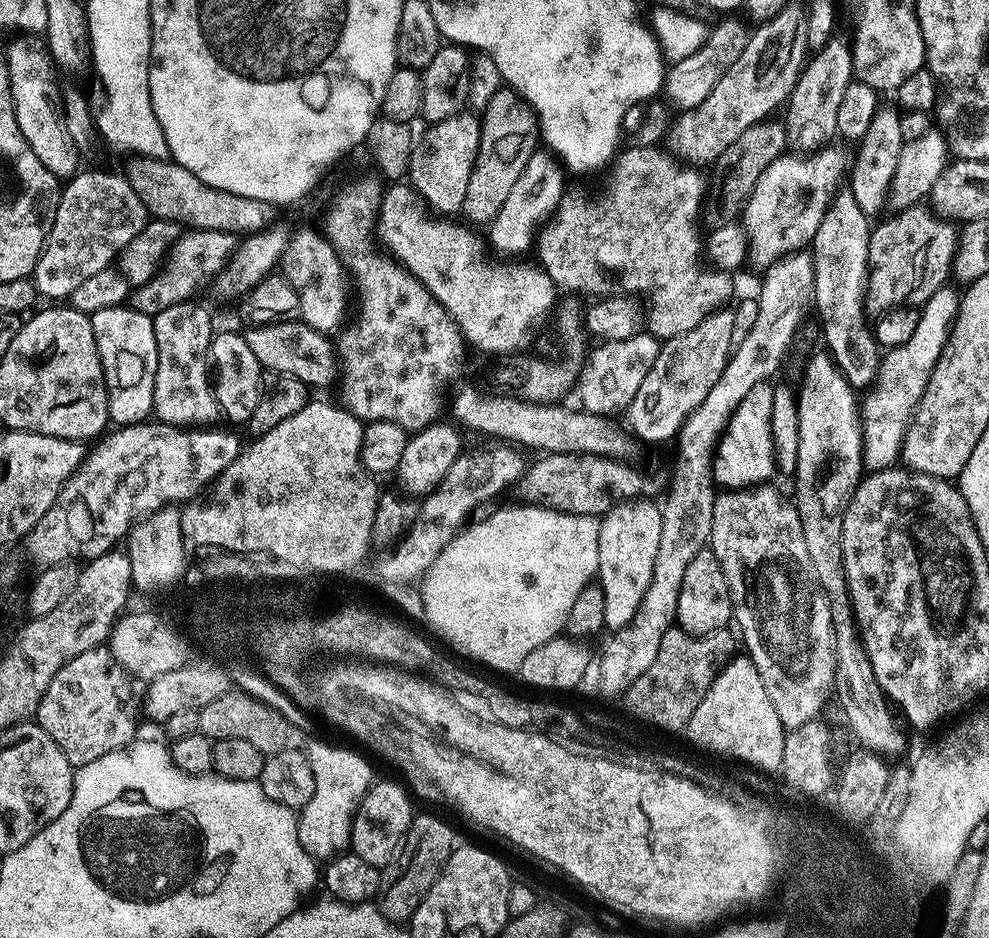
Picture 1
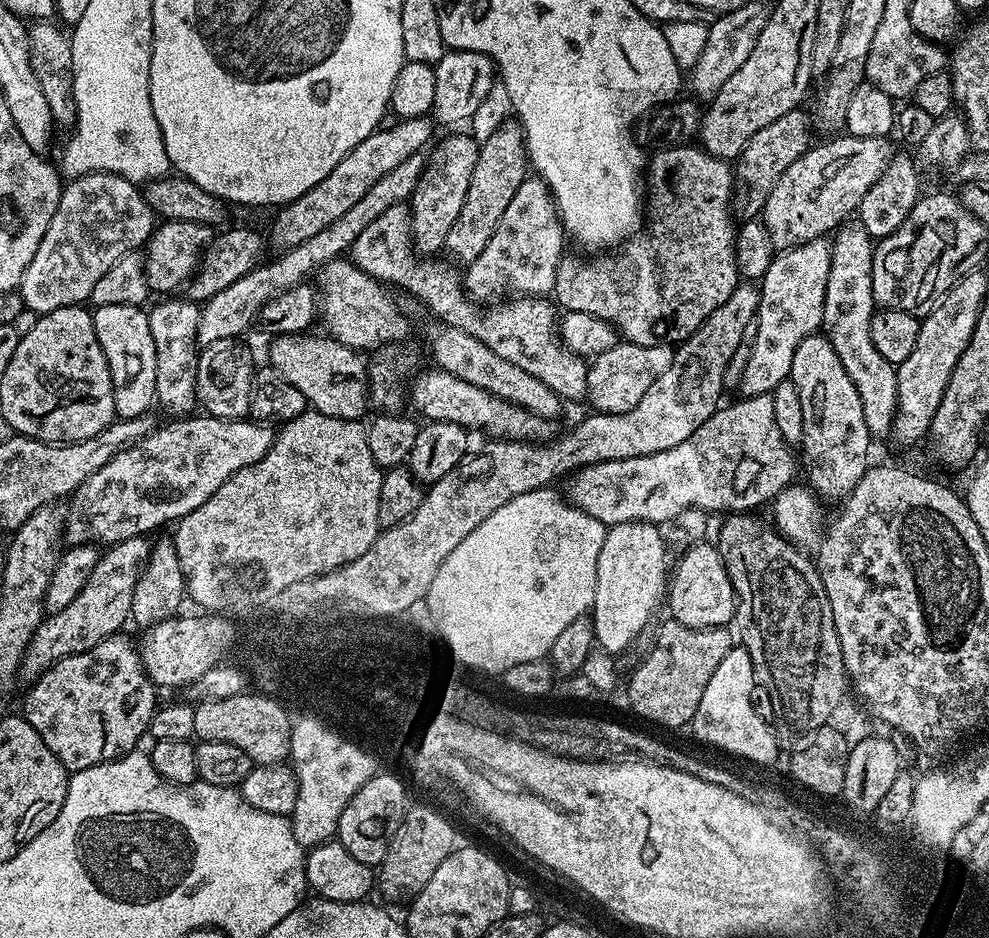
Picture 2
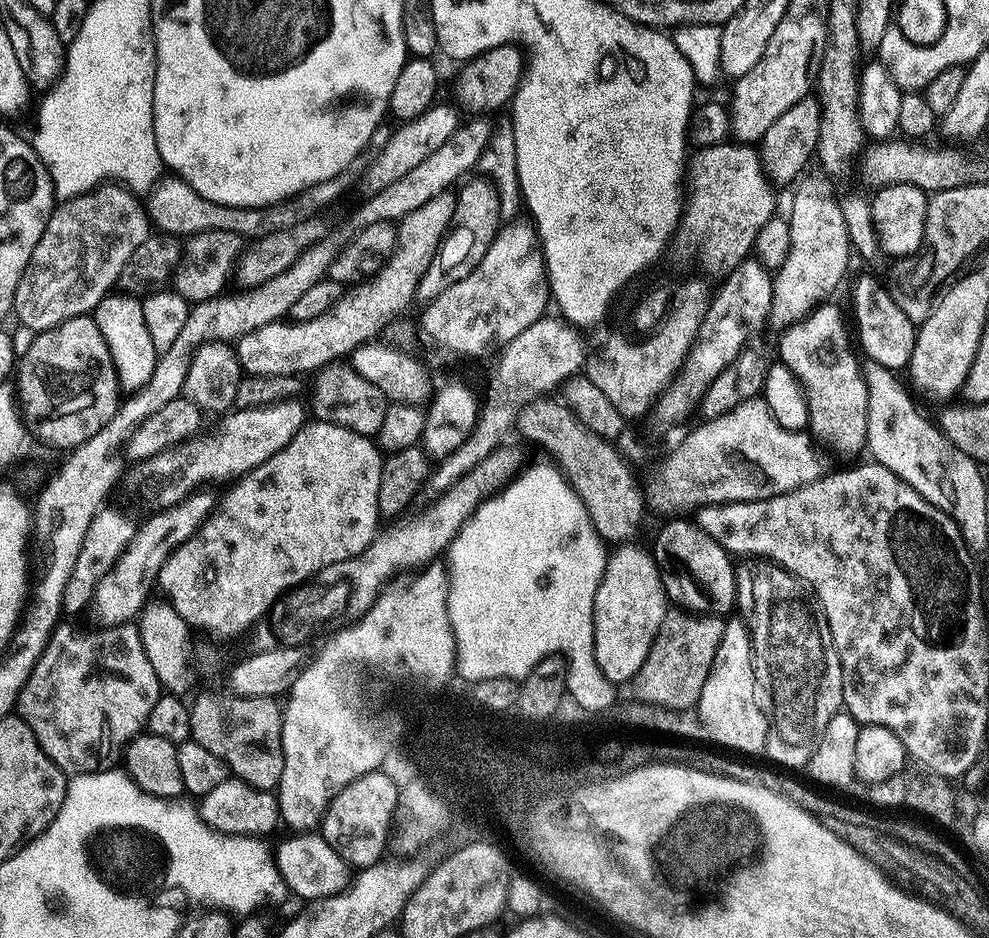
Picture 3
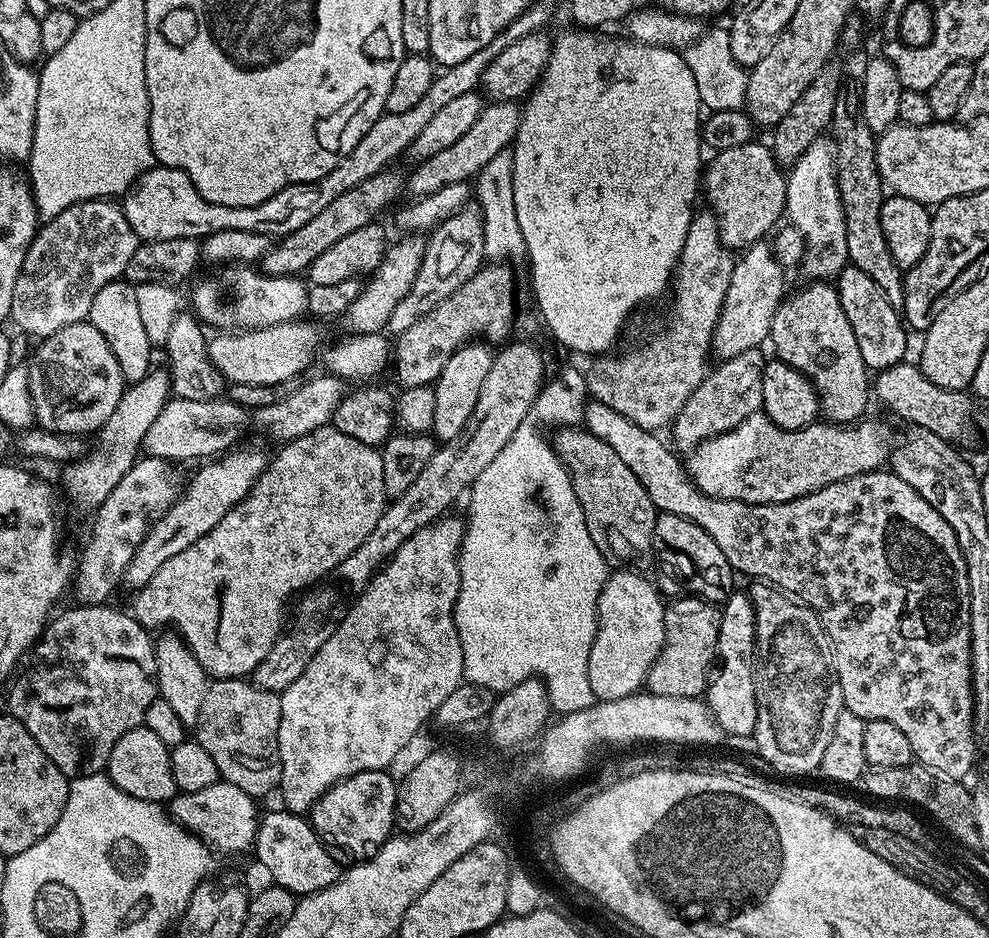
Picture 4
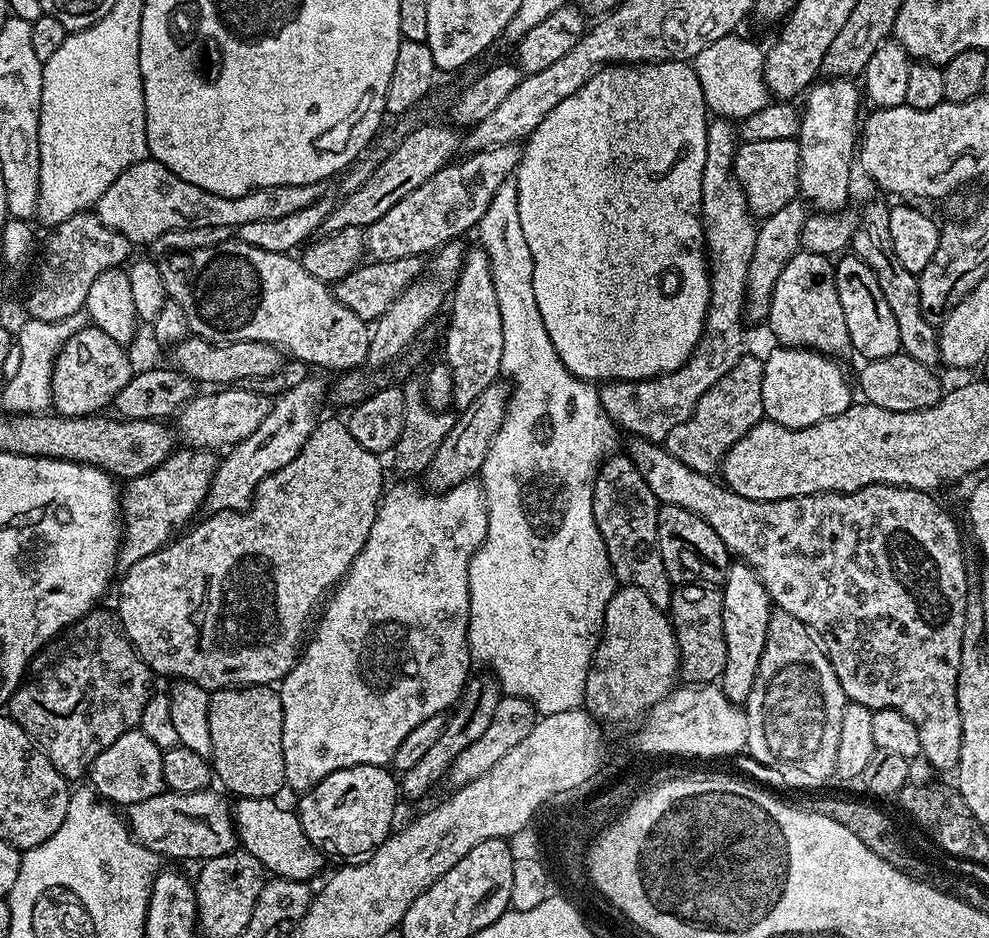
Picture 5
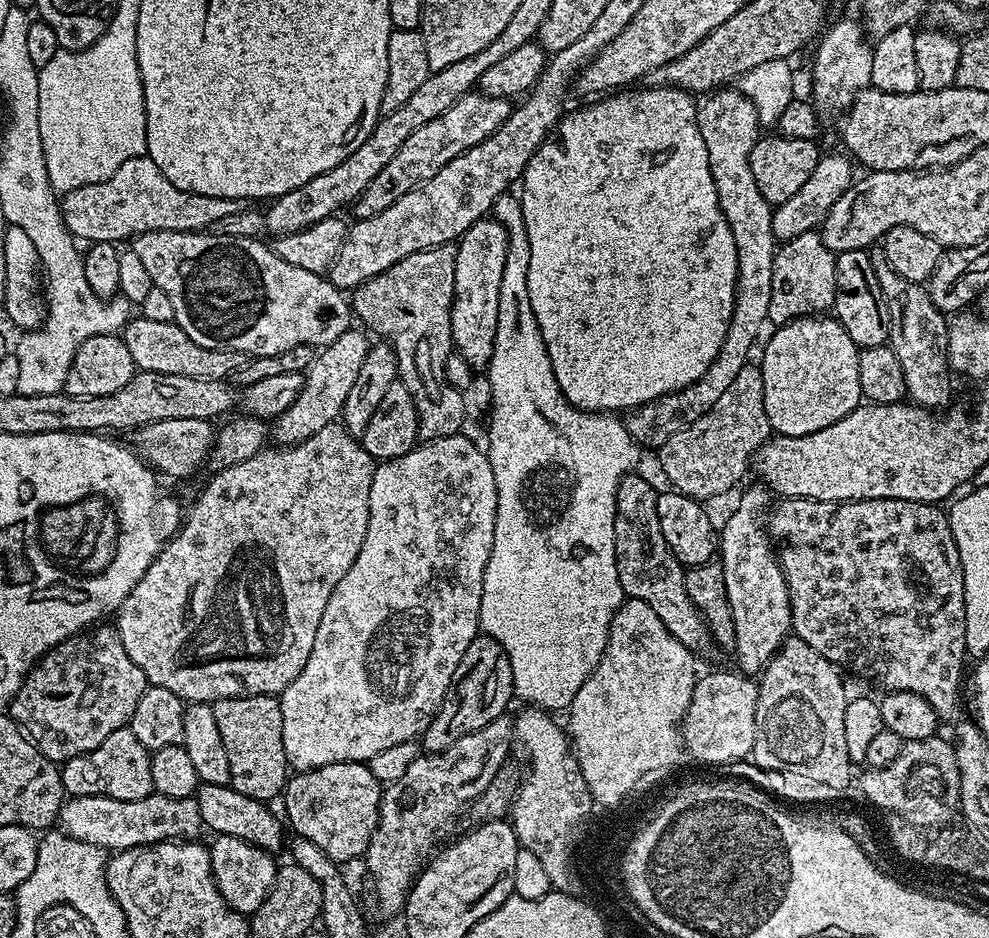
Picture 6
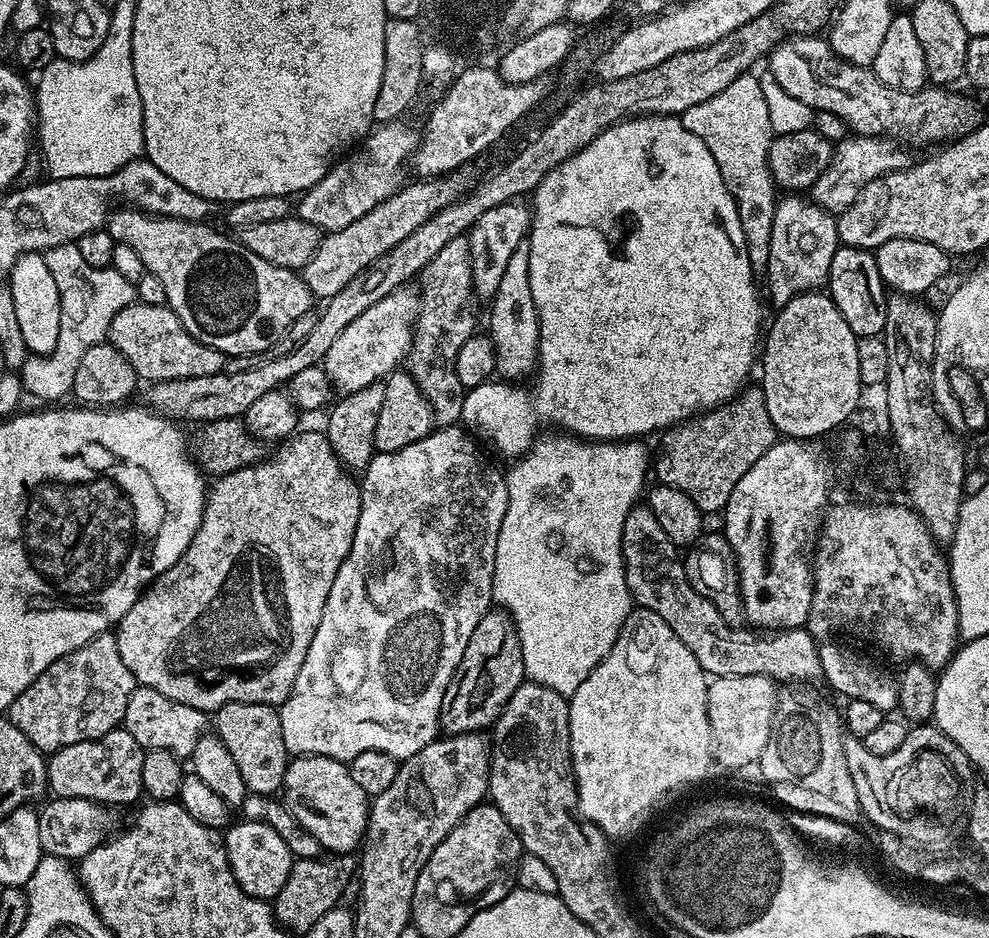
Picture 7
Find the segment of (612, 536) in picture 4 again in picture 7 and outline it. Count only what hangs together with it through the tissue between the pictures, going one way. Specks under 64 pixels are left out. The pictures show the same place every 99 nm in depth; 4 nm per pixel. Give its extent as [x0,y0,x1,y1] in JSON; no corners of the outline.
[622,503,822,682]

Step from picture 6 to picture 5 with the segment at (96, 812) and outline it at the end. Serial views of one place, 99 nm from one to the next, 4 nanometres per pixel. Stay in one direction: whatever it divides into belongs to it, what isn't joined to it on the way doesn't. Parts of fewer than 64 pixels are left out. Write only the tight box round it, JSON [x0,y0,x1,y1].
[126,790,238,862]

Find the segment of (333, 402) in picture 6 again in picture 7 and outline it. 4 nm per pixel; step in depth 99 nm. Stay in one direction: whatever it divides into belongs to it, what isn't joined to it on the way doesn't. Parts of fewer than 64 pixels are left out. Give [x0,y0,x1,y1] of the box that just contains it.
[322,286,421,394]

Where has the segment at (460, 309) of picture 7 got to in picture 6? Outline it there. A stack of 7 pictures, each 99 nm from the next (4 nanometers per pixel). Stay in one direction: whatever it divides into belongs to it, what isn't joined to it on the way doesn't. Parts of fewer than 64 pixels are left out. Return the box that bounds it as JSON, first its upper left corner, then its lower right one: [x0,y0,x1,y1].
[350,243,465,441]

